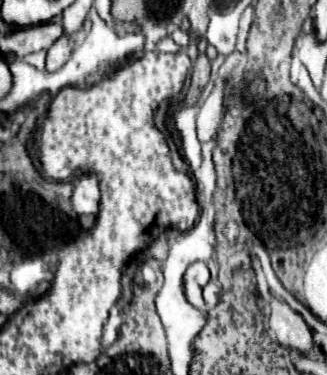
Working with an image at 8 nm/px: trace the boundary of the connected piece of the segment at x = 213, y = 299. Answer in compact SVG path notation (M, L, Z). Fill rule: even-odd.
M210 281L210 283L204 287L204 301L206 301L206 307L212 309L212 307L218 303L218 299L220 299L220 287Z

